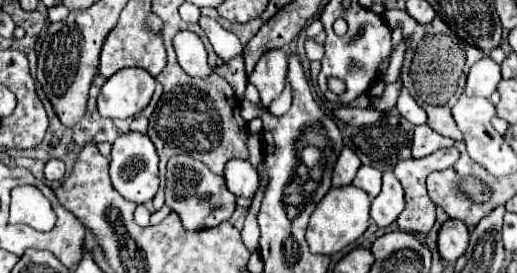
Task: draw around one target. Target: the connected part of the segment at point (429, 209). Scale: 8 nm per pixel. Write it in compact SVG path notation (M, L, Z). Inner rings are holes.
M446 148L446 150L438 150L426 158L410 158L410 160L400 160L394 166L394 174L400 180L402 188L406 190L406 208L402 210L402 214L398 216L396 224L400 230L412 232L412 234L426 234L430 232L430 228L436 222L436 206L430 202L428 194L426 194L426 176L434 170L444 170L448 166L452 166L456 160L460 158L460 152L456 148Z

